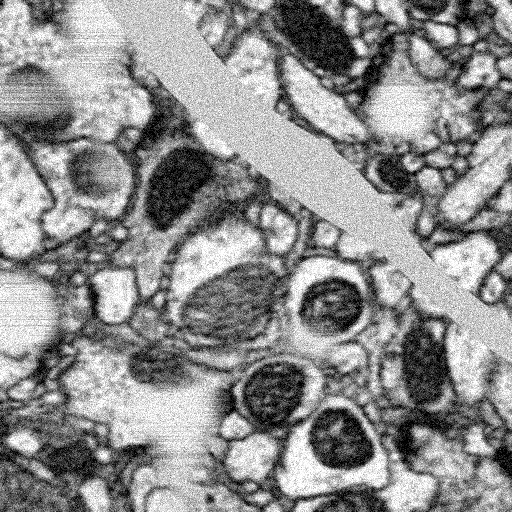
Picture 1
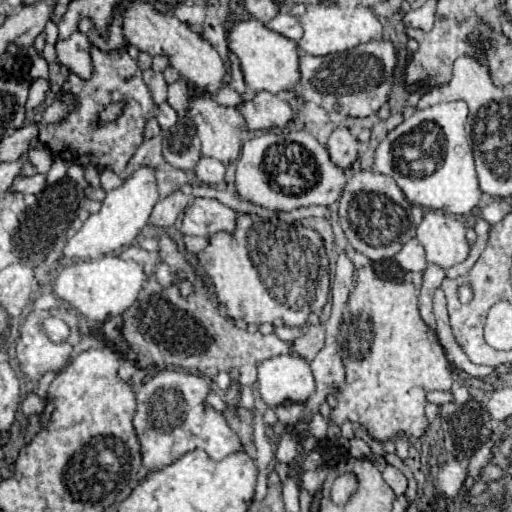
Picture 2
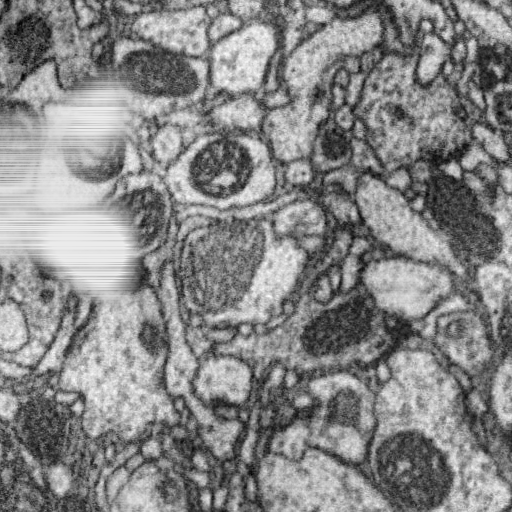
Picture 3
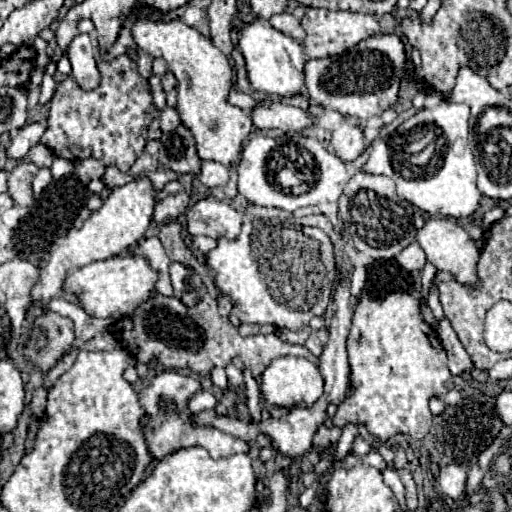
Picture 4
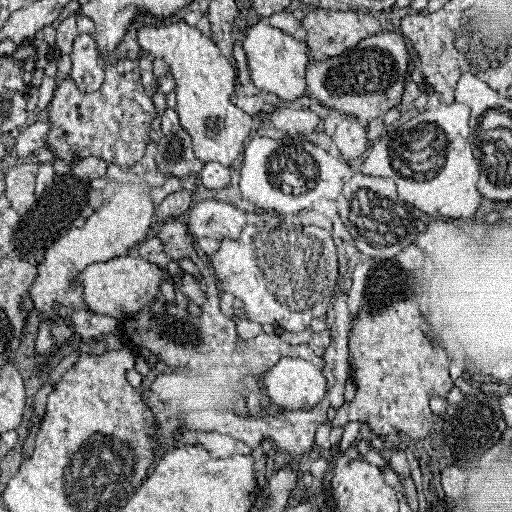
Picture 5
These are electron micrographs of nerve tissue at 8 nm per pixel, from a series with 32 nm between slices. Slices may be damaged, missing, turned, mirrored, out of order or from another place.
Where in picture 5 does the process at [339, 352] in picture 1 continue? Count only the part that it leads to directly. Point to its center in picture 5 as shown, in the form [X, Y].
[351, 138]

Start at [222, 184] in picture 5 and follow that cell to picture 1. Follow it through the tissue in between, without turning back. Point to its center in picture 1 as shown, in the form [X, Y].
[325, 235]

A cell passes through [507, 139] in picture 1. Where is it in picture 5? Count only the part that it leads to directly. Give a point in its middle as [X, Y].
[205, 81]

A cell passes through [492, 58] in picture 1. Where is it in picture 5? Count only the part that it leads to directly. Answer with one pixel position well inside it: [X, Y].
[84, 53]

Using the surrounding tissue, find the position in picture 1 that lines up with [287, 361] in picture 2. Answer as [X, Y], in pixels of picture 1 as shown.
[131, 301]

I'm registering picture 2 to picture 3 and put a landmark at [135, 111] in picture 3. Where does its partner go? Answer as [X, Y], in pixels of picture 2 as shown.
[376, 111]

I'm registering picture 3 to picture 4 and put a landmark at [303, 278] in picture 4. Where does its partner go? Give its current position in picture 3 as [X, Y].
[208, 278]

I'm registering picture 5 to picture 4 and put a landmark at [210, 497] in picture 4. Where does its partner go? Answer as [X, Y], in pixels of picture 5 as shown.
[210, 497]

